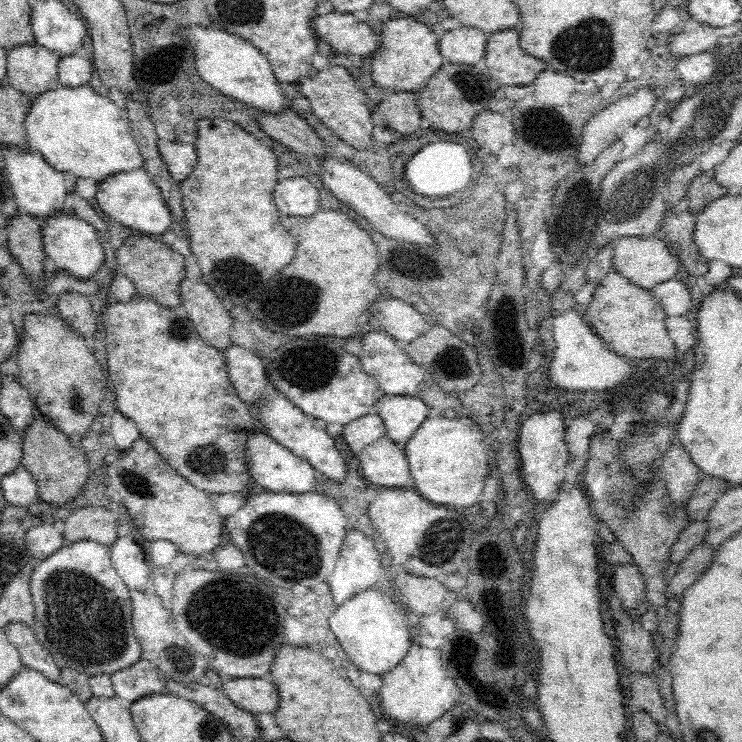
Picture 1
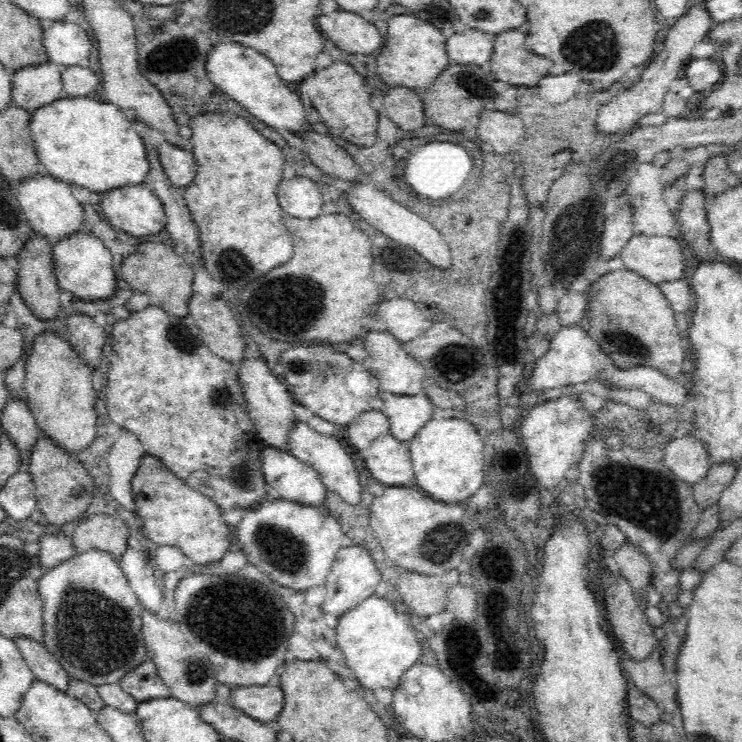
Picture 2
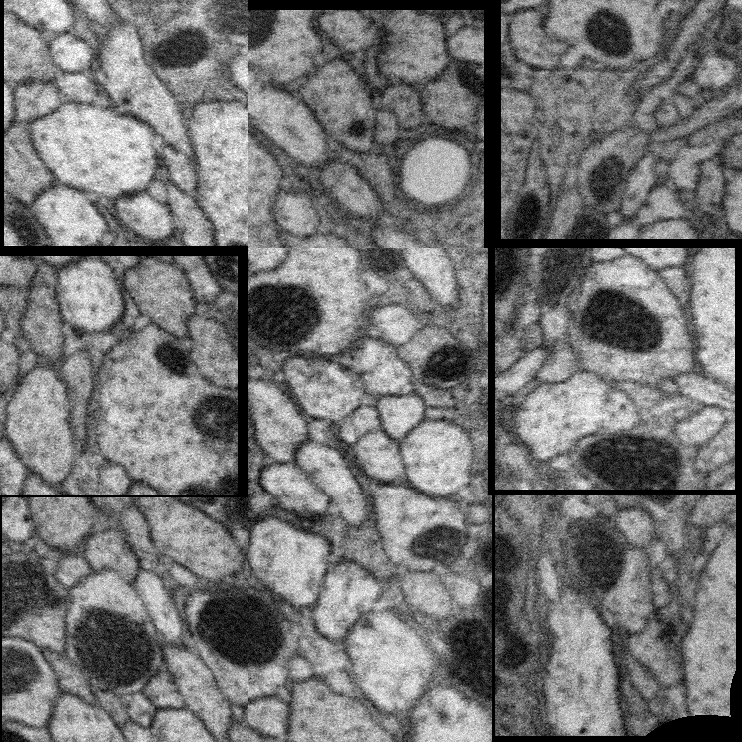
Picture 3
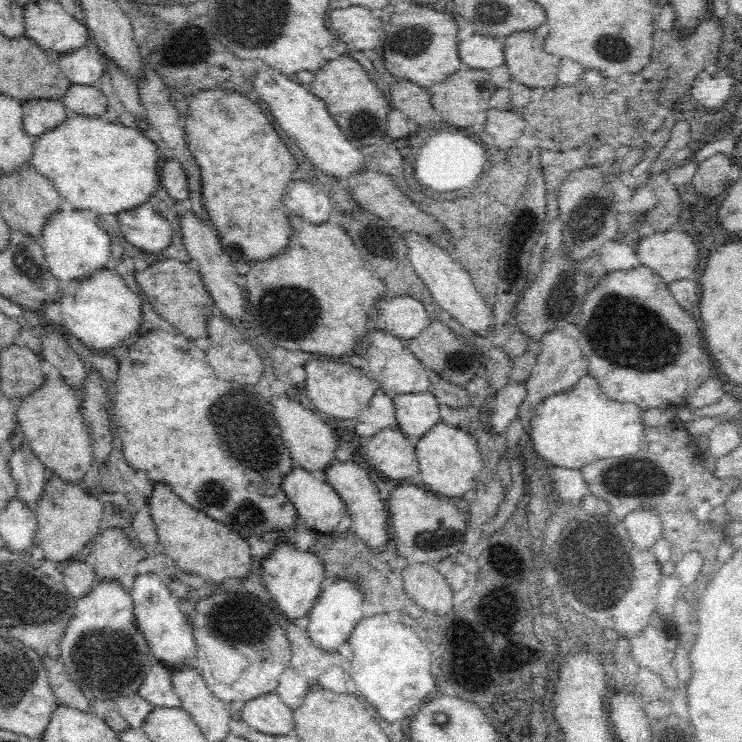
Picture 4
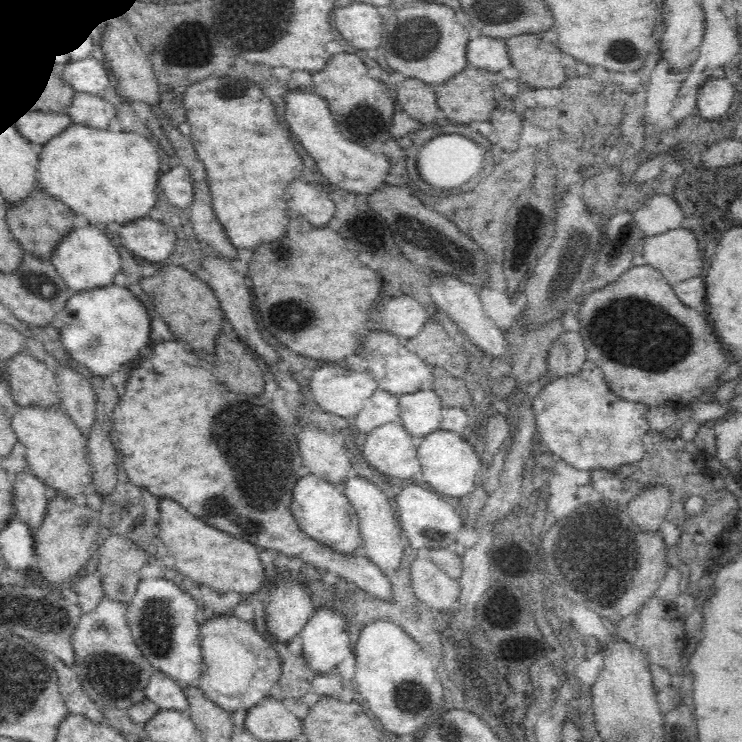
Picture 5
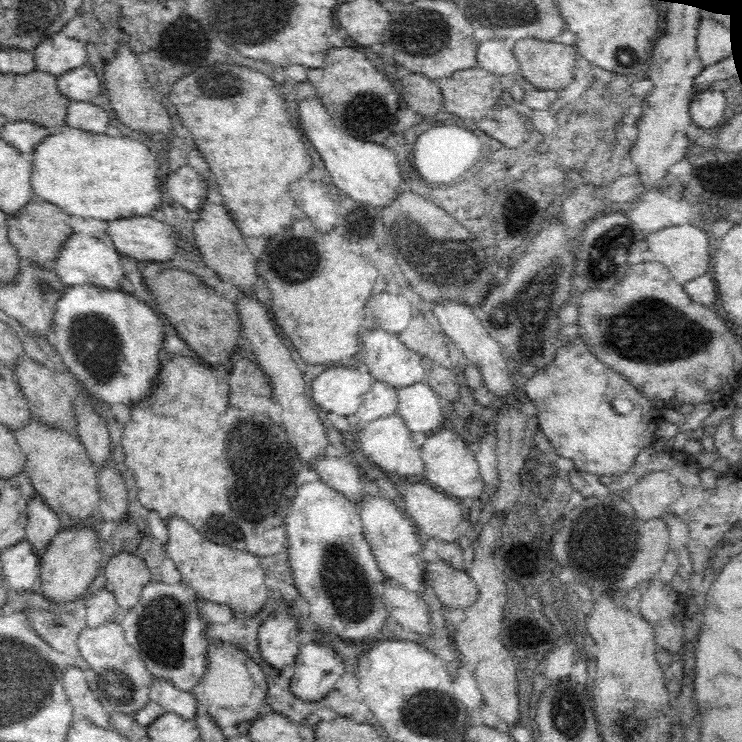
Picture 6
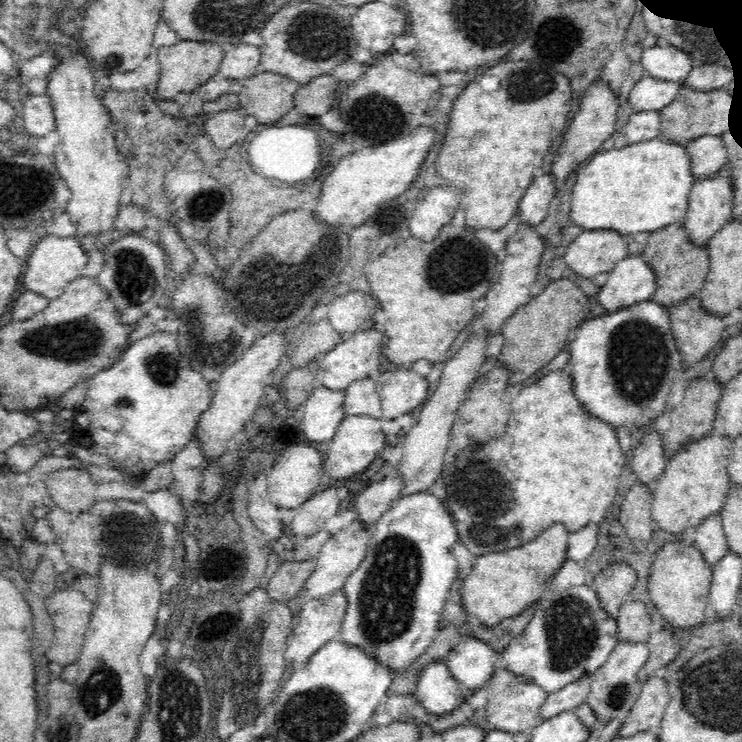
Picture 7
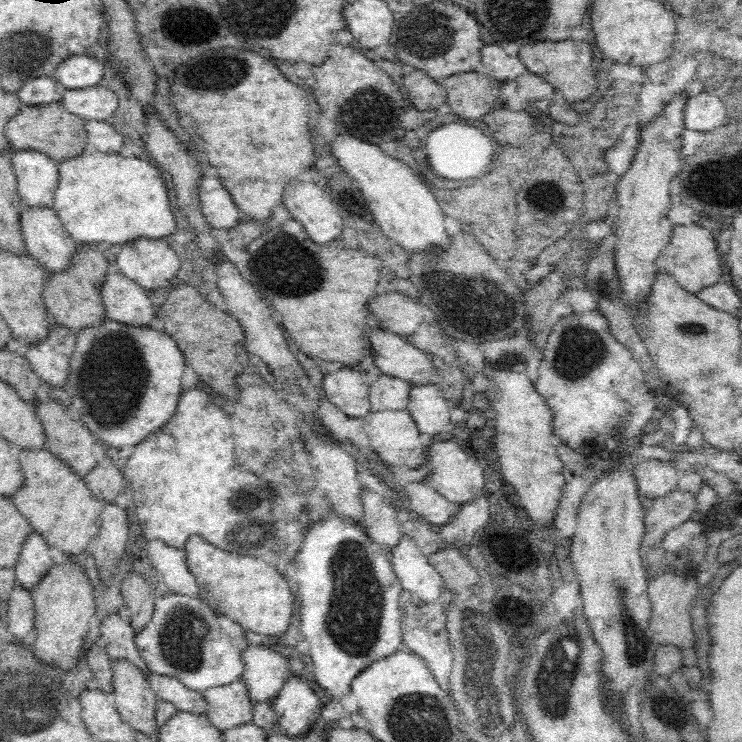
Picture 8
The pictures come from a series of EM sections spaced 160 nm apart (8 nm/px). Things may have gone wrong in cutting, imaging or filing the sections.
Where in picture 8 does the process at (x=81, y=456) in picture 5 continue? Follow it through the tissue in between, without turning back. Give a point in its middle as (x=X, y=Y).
(x=56, y=500)

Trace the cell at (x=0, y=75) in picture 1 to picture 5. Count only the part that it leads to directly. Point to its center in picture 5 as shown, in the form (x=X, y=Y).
(x=10, y=160)

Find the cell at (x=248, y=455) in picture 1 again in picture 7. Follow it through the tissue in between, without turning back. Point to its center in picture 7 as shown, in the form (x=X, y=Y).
(x=394, y=596)

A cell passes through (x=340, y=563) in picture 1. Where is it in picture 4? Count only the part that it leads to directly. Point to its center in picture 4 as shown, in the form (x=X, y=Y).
(x=341, y=605)

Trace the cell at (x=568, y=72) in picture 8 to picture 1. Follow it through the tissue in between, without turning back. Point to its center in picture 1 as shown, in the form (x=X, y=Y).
(x=505, y=60)

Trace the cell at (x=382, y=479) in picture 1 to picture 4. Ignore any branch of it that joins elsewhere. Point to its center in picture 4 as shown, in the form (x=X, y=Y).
(x=390, y=452)

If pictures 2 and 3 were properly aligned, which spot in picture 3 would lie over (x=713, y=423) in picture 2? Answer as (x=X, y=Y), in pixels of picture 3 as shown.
(x=711, y=400)

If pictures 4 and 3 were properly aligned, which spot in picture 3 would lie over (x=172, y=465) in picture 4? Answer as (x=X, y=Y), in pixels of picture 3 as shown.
(x=156, y=479)

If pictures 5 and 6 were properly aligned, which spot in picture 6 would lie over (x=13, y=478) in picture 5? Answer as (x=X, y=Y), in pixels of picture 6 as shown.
(x=21, y=485)

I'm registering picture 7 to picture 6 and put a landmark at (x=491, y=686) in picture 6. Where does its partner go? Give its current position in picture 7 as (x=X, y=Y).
(x=253, y=685)

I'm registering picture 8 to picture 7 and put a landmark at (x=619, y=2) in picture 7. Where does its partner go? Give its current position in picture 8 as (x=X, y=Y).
(x=124, y=2)

